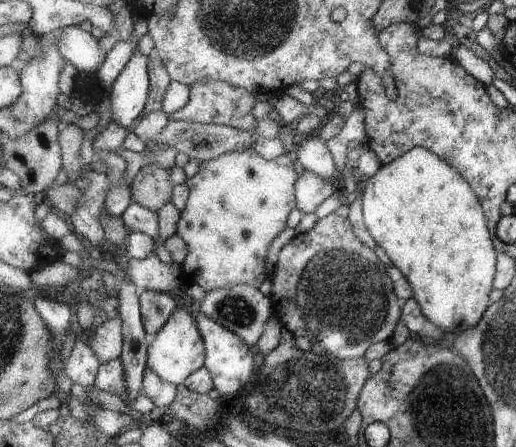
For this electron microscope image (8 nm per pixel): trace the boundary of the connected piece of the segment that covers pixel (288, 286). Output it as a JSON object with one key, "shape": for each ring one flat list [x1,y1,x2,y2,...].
{"shape":[[331,213,319,219,317,226,309,232,296,234,281,250,274,265,273,304,284,326,294,336,303,336,312,343,311,352,327,355,339,360,365,356,365,352,381,340,393,336,403,316,406,300,399,298,387,267,353,230,348,218]]}

